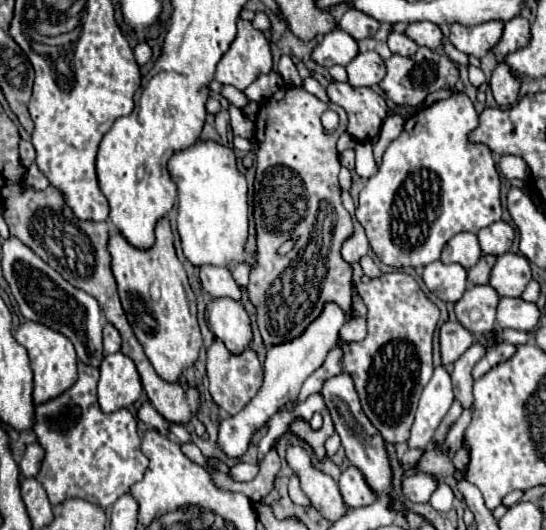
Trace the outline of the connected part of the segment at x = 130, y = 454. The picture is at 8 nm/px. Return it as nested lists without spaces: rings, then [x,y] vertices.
[[[78,363],[78,381],[56,399],[36,405],[32,431],[44,449],[42,471],[36,479],[46,489],[52,505],[80,497],[108,509],[118,497],[128,493],[148,469],[148,459],[140,451],[134,415],[128,409],[104,413],[96,399],[96,383],[98,369]]]

